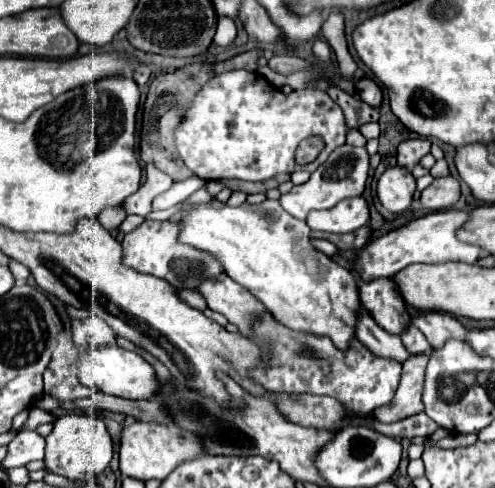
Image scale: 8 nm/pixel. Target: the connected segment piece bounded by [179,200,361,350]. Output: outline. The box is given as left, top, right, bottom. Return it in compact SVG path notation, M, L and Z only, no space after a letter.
M265 200L261 204L241 206L223 206L221 210L211 208L209 204L187 206L187 214L183 216L183 230L179 240L183 244L207 250L217 256L223 264L225 272L241 286L245 286L255 298L259 298L265 308L281 320L281 324L299 332L313 332L313 336L329 336L337 348L349 348L351 340L355 340L355 326L359 318L359 290L353 274L339 264L335 264L329 256L315 250L309 240L309 226L303 220L287 214L277 200Z

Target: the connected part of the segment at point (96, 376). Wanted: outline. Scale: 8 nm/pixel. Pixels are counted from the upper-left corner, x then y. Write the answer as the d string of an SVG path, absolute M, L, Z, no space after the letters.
M105 346L105 348L89 348L87 356L81 358L77 368L79 380L103 394L111 394L117 398L129 398L129 400L151 400L159 394L161 384L157 380L157 374L149 362L145 362L137 352L119 348L119 346Z

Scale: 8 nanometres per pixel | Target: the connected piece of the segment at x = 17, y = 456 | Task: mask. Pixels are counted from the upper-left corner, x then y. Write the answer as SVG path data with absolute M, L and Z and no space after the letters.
M21 430L17 432L17 436L11 440L7 448L9 452L3 460L5 470L15 468L15 466L25 466L31 460L43 460L45 438L33 430Z

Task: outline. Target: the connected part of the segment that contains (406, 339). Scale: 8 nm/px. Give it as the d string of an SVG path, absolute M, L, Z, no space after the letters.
M409 326L407 332L403 332L401 340L403 340L405 348L409 348L409 354L421 354L421 352L431 350L431 344L427 342L425 334L417 326Z

